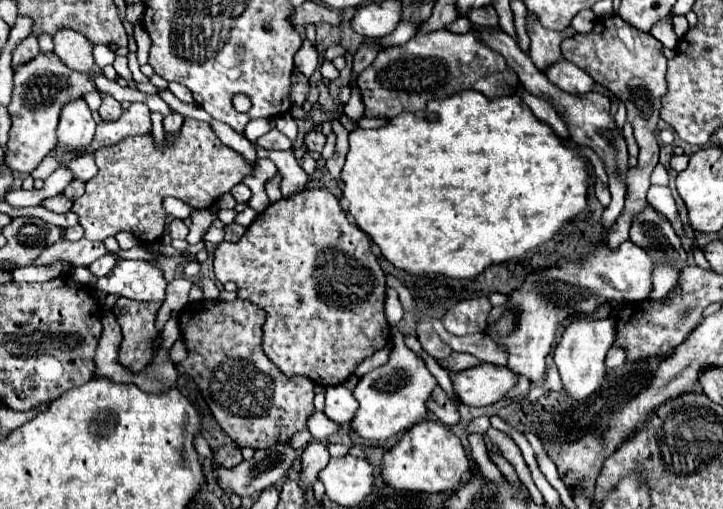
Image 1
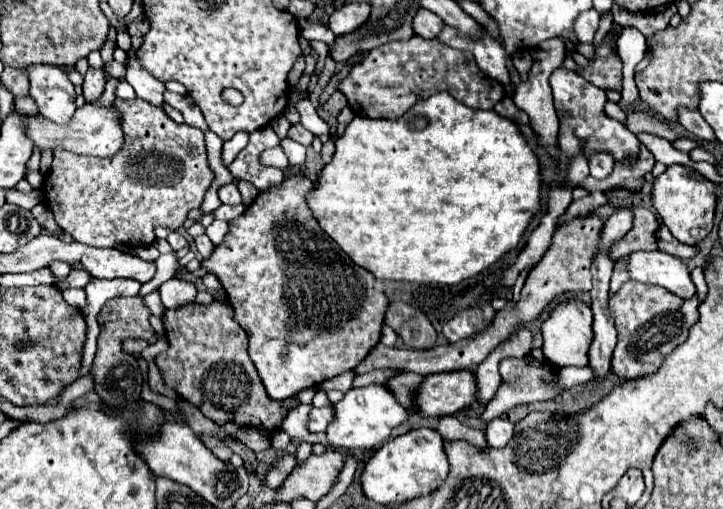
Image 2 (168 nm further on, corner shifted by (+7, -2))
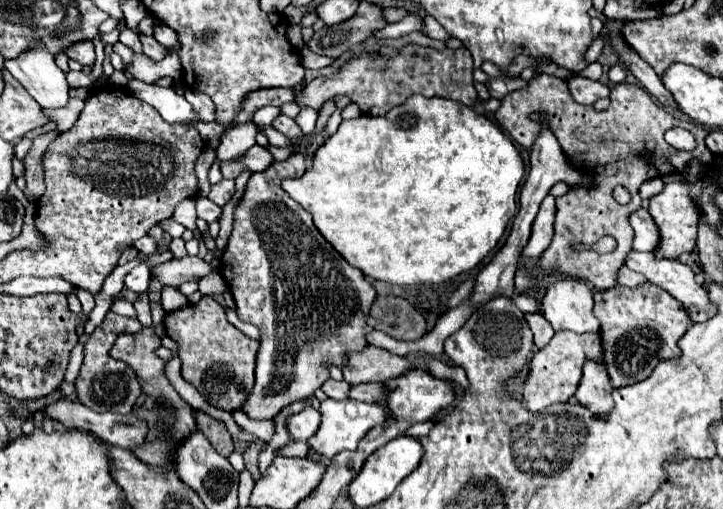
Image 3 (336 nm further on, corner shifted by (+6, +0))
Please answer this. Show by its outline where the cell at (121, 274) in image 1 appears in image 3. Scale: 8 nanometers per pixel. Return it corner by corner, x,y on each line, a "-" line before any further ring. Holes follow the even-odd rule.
145,263
137,265
135,269
131,269
127,275
125,275
125,287
137,291
137,293
143,293
147,291
149,287
149,279
151,279
151,271

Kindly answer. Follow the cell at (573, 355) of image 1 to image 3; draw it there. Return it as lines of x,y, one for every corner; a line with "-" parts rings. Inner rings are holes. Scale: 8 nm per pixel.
575,277
555,281
547,287
543,297
543,315
555,331
599,331
599,321
593,315
593,291
587,283

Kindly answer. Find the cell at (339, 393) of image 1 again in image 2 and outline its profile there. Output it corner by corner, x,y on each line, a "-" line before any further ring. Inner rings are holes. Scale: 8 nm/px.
332,403
326,405
326,407
322,407
322,409
314,407
310,411
310,423
308,423
308,427
310,427
312,433
320,433
320,431
324,431
330,425
332,419
334,419
334,405

